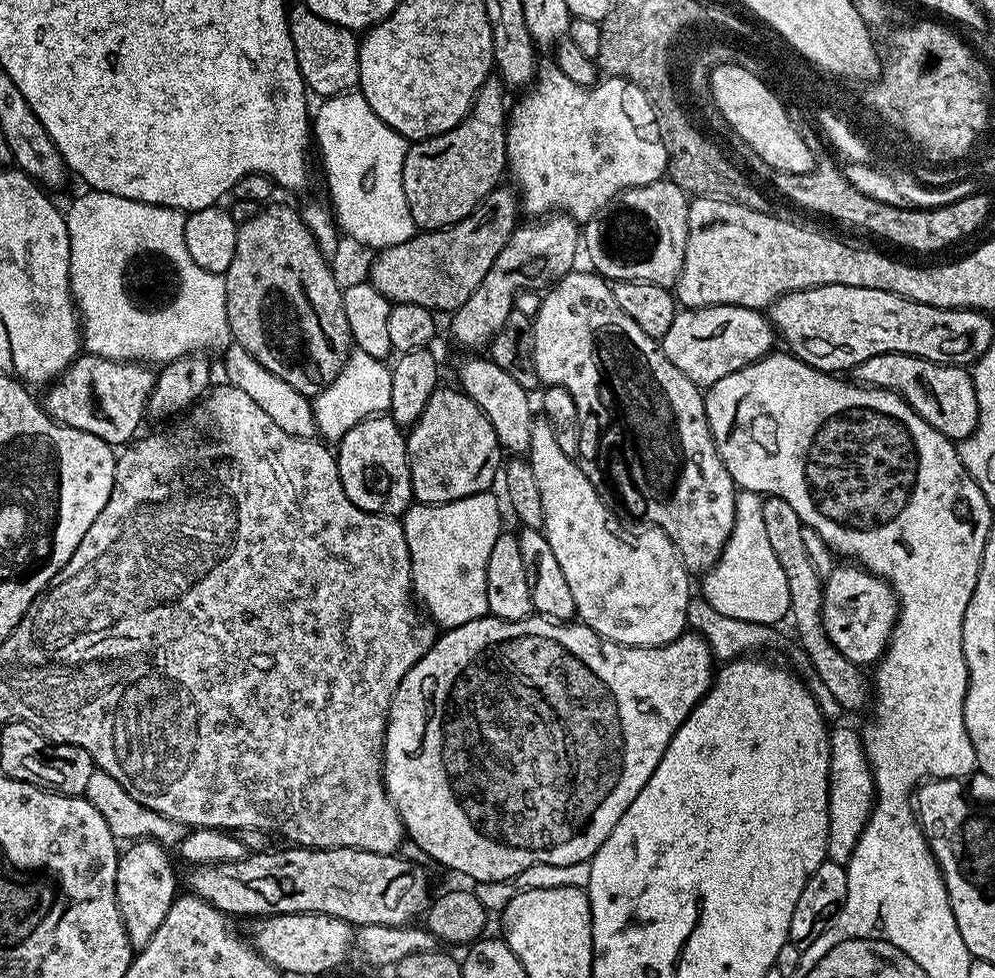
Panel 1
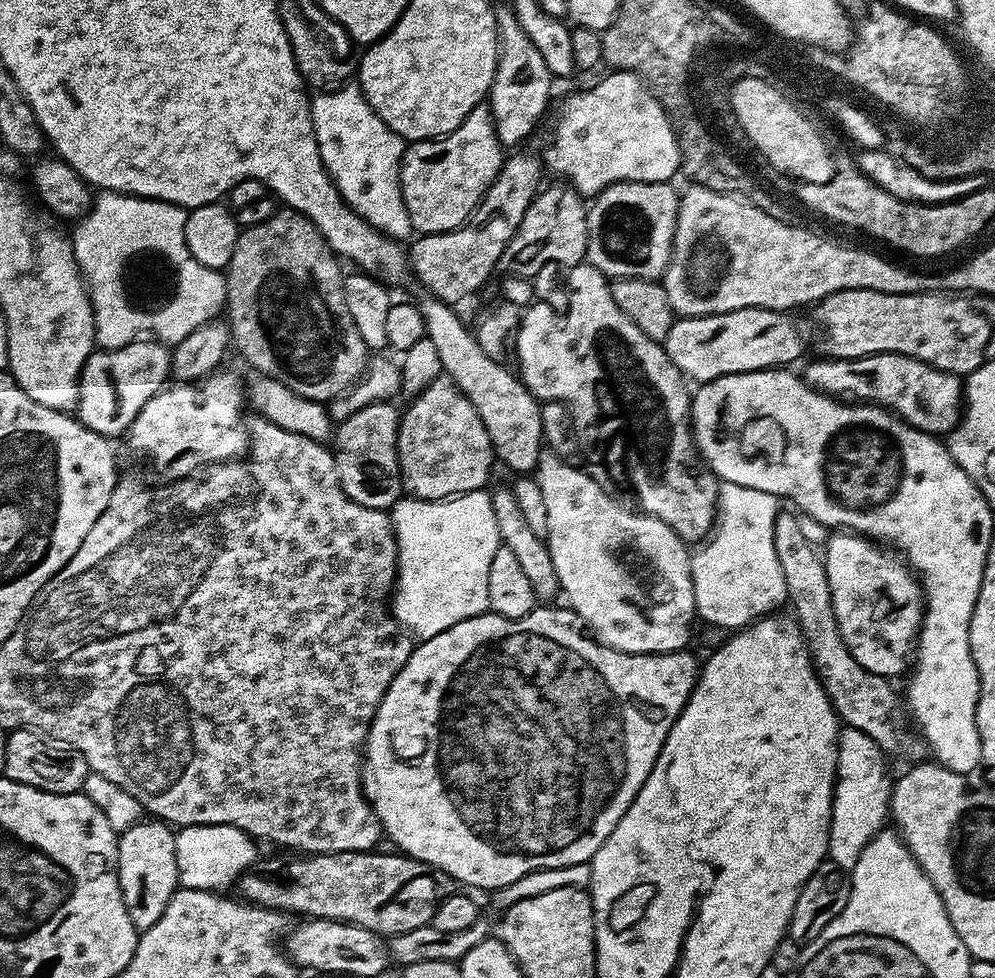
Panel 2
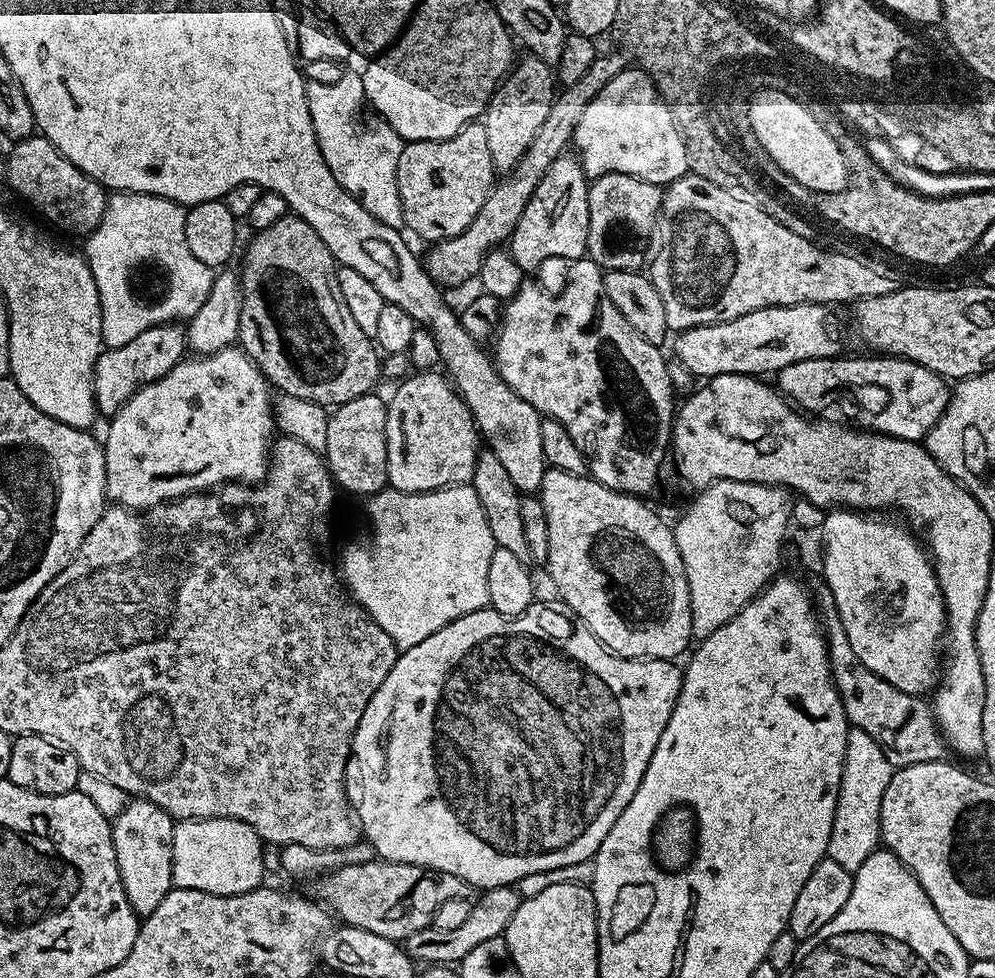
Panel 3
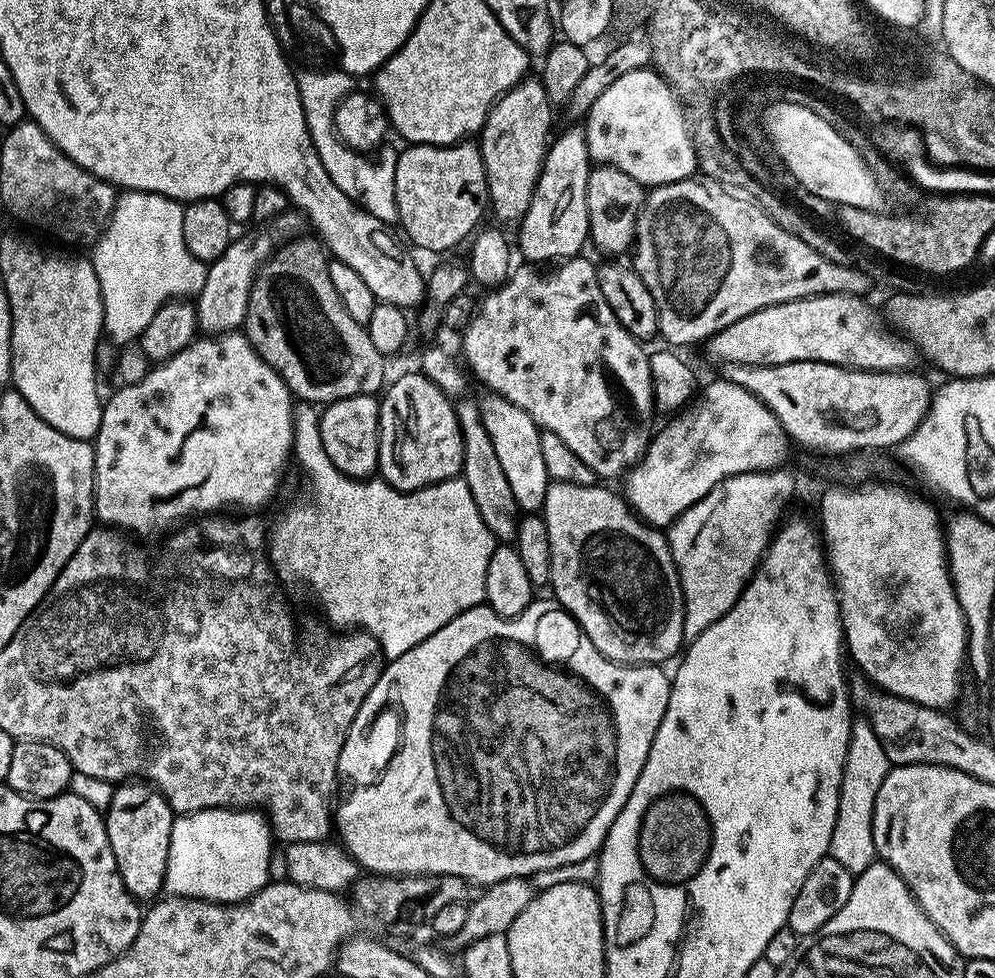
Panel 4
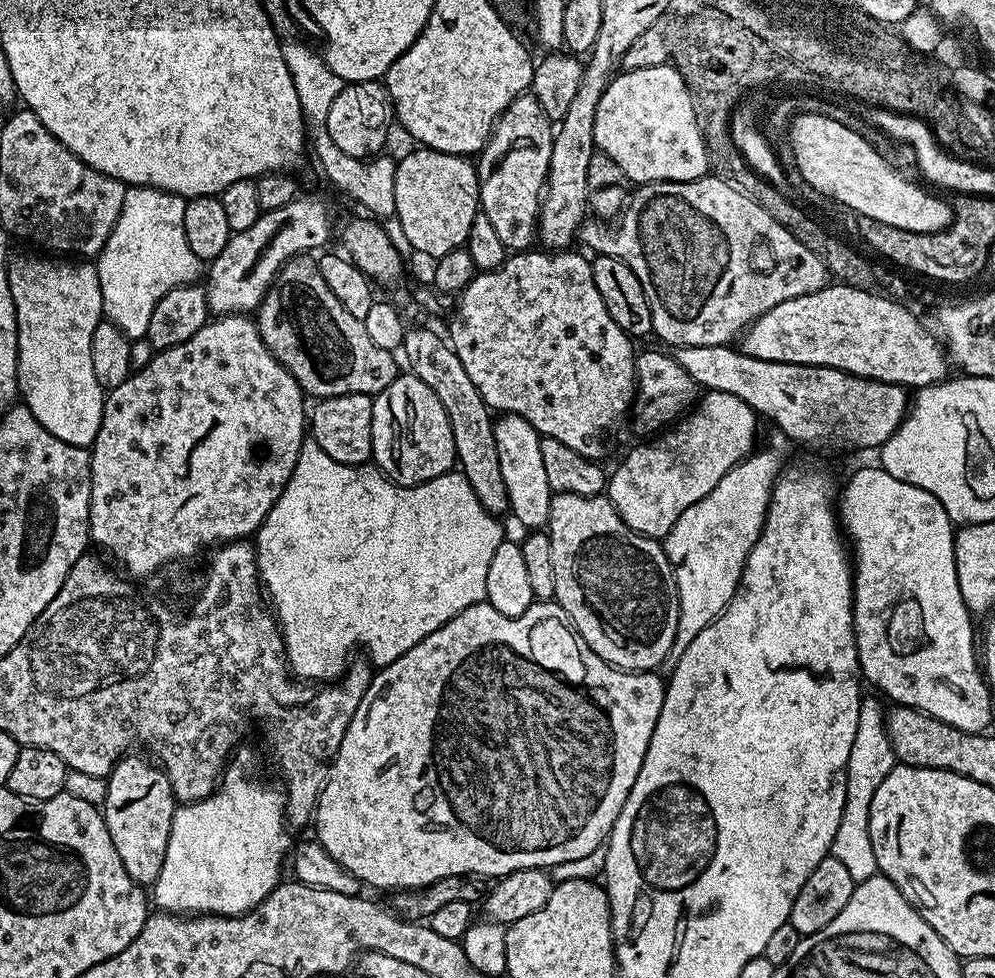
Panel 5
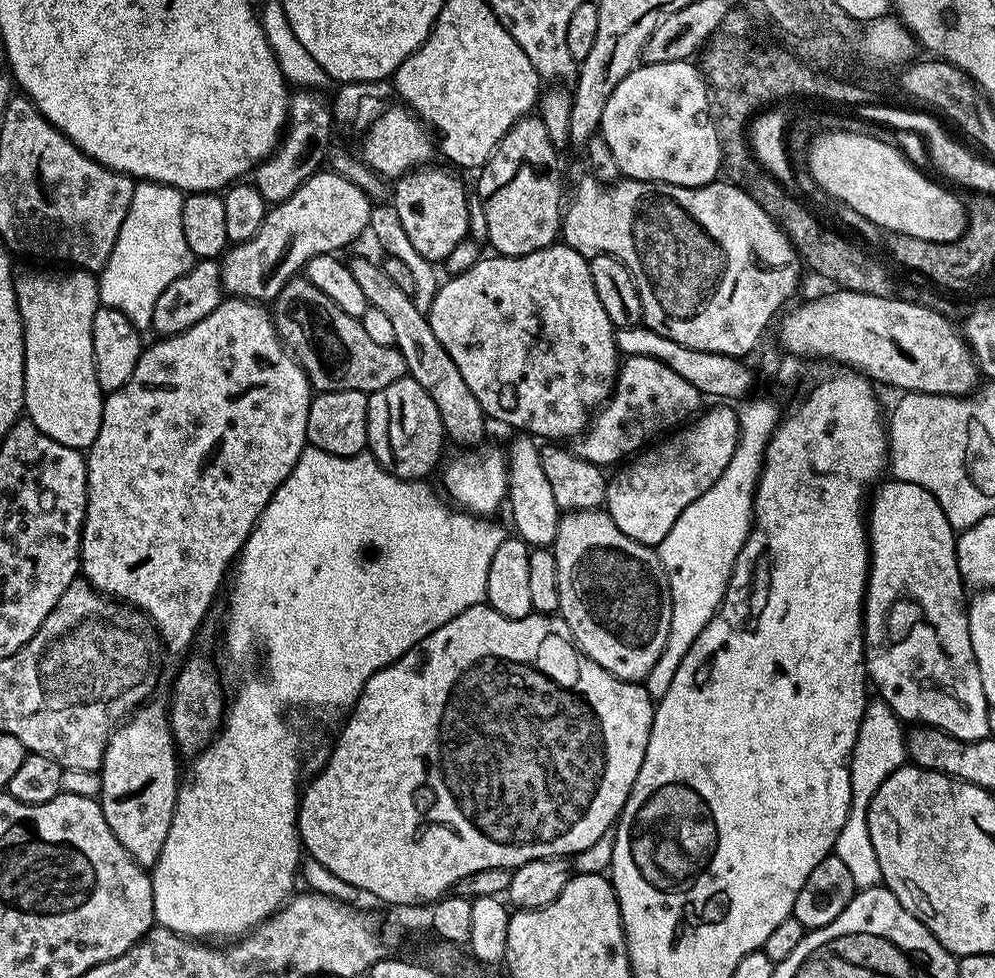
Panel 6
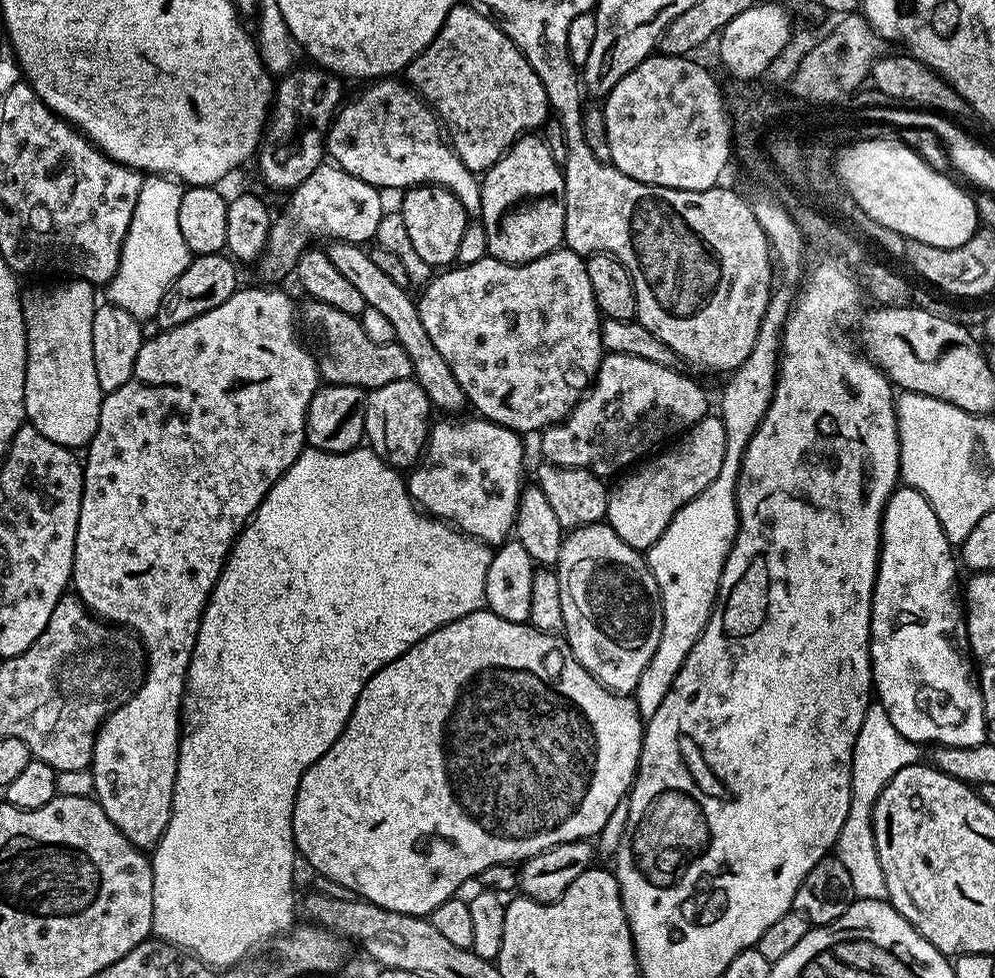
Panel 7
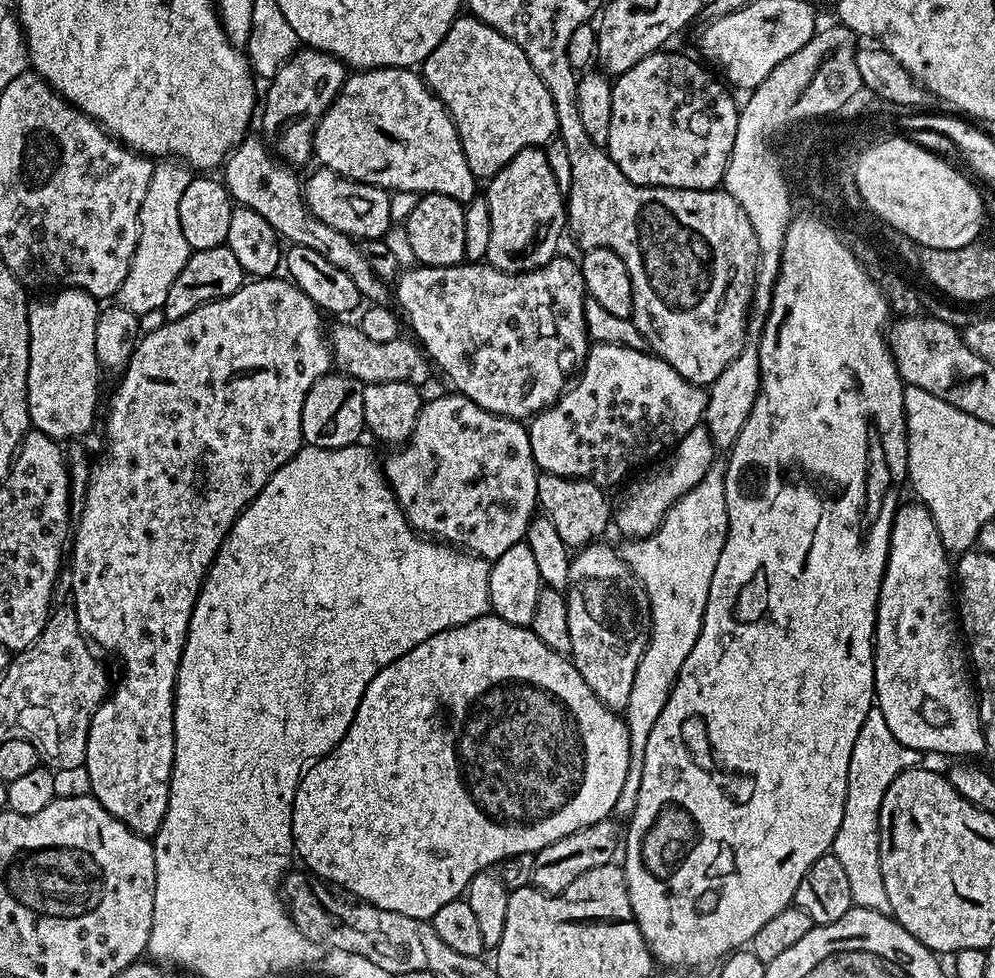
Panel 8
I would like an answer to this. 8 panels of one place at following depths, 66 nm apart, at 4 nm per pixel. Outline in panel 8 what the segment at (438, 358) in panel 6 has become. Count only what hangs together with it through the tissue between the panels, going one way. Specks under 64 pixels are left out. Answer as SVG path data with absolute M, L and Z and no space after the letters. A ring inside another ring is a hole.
M249 134L236 148L228 153L228 159L222 165L222 183L239 207L258 210L270 226L274 226L277 236L289 245L301 244L322 258L328 259L338 270L343 270L358 286L361 297L368 302L384 302L389 299L389 285L380 280L378 274L370 268L362 256L359 243L353 237L326 226L308 209L304 203L302 180L295 176L291 167L285 166L270 151L269 145L259 135ZM288 239L288 240L287 240ZM388 296L388 297L387 297Z

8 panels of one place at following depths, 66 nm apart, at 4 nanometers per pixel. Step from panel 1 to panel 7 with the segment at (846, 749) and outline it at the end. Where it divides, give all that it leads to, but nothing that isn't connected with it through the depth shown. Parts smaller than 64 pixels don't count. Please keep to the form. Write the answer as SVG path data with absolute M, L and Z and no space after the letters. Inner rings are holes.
M869 703L862 722L862 730L858 730L858 738L854 742L854 750L852 751L850 810L846 814L846 822L842 822L842 830L838 834L834 849L836 859L842 862L842 866L846 866L846 871L850 874L850 883L854 886L854 894L858 900L888 899L886 874L882 874L882 862L878 862L878 850L874 842L872 815L874 814L874 806L878 802L882 790L890 782L890 778L894 778L894 774L898 774L898 770L902 770L906 766L921 763L922 756L920 756L920 752L922 752L921 745L916 744L913 740L908 740L902 734L898 734L898 729L894 726L894 722L890 722L886 710L880 703Z

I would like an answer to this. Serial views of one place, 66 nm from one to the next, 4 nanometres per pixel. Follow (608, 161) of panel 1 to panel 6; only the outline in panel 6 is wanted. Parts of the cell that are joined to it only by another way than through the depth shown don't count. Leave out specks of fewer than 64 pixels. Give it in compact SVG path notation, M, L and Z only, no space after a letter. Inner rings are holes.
M687 60L682 62L658 62L657 64L641 63L633 68L630 74L626 74L626 78L622 78L622 82L618 82L618 86L614 86L614 94L610 94L610 98L606 102L606 110L602 110L598 132L599 135L603 136L606 146L610 146L610 154L614 154L614 162L618 162L620 167L620 176L629 180L651 180L661 184L677 184L687 188L700 188L703 184L713 183L721 175L720 139L716 133L716 122L713 113L710 111L708 81L704 79L696 64Z

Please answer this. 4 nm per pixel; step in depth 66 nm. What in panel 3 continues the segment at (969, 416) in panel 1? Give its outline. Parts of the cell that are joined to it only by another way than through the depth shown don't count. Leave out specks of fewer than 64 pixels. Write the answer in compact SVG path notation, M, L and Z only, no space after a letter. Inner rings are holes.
M841 354L839 356L827 356L826 358L806 358L802 362L794 362L790 366L786 366L780 373L778 373L778 388L781 393L801 413L811 414L816 418L823 418L833 422L847 422L849 425L855 426L860 430L867 430L869 432L879 432L881 436L893 436L899 440L914 440L917 442L923 441L927 437L934 425L938 422L938 418L942 418L942 414L948 405L948 398L950 395L950 384L945 377L938 375L934 370L926 370L926 366L922 366L913 360L906 360L903 356L889 356L887 354L868 354L872 356L847 356Z

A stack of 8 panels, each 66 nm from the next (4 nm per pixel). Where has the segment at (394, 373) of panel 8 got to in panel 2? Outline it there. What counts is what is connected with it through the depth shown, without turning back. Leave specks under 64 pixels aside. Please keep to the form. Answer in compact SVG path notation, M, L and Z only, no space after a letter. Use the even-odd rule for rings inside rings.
M281 207L266 222L258 222L258 226L250 226L243 229L236 239L234 254L230 258L226 269L226 323L230 329L230 340L238 351L244 355L244 360L259 375L269 376L282 386L290 386L294 394L302 394L311 400L331 402L347 393L355 385L356 381L364 375L370 363L370 350L366 342L362 342L362 334L358 334L358 326L354 326L354 318L350 318L350 309L346 307L346 294L344 293L345 273L340 272L341 261L338 259L326 238L316 229L314 222L306 218L301 212L295 212L293 208Z

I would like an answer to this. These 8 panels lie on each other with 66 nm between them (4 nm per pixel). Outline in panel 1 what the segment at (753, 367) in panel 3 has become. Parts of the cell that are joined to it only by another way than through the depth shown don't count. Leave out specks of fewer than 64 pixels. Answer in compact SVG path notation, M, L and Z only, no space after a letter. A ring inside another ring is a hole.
M715 304L709 308L684 308L677 311L670 330L666 330L662 347L666 358L695 384L711 386L726 374L734 374L773 351L778 337L772 321L763 311L737 304Z

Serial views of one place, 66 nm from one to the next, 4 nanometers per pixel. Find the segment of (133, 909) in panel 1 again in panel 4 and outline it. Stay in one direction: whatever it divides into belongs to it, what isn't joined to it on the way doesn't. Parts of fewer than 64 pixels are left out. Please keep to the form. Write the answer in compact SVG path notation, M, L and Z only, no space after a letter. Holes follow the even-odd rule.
M124 782L113 791L104 825L126 890L137 902L152 902L165 891L166 862L174 813L160 789L147 782Z

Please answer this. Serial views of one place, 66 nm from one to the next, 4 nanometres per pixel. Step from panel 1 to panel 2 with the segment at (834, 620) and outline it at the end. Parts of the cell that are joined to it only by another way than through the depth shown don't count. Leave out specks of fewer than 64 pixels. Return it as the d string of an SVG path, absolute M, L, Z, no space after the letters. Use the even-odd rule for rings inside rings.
M840 530L827 537L822 559L830 582L834 618L842 634L842 642L846 642L846 650L850 650L850 654L854 654L866 670L879 676L896 678L904 667L904 671L909 667L916 637L920 635L920 622L924 619L925 609L924 594L919 579L907 563L899 555L891 551L883 552L880 548L883 547L879 543Z

